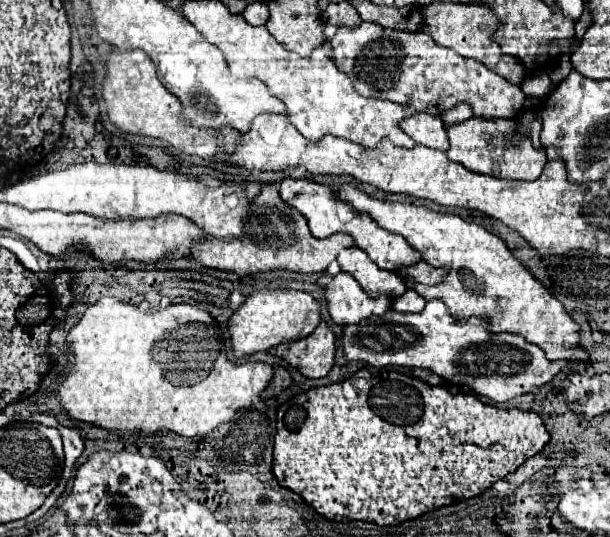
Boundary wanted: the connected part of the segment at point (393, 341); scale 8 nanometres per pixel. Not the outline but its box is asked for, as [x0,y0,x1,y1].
[343,300,587,402]

